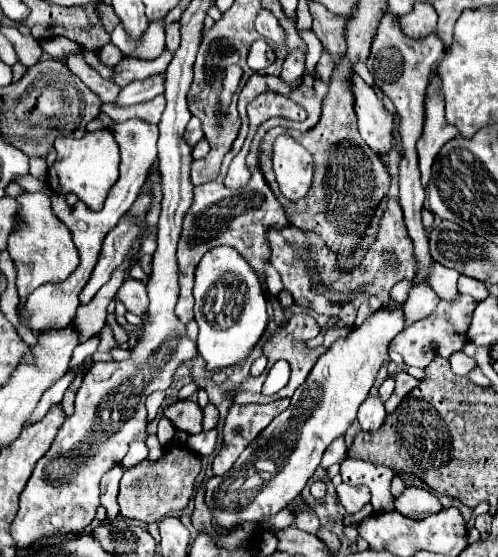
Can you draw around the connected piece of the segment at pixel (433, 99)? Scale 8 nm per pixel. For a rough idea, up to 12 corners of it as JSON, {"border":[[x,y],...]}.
{"border":[[431,71],[425,121],[417,141],[427,187],[437,151],[457,135],[445,119],[441,79]]}

